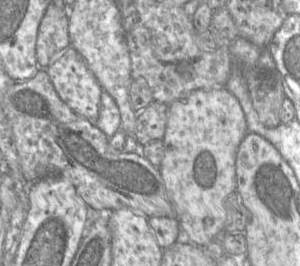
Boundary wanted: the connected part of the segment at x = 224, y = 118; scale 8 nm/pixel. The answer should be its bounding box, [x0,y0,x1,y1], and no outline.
[159,87,248,247]

